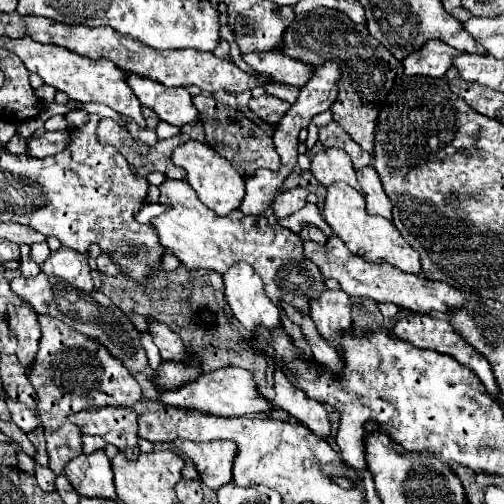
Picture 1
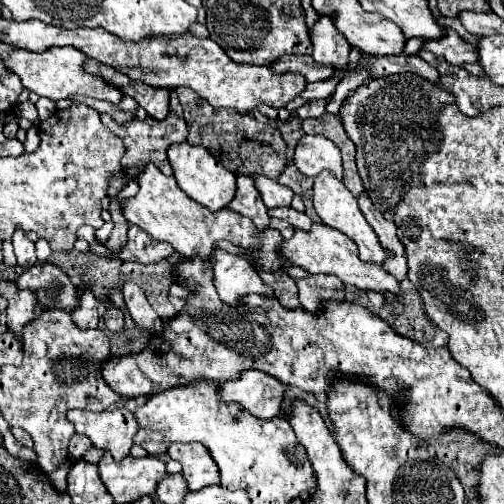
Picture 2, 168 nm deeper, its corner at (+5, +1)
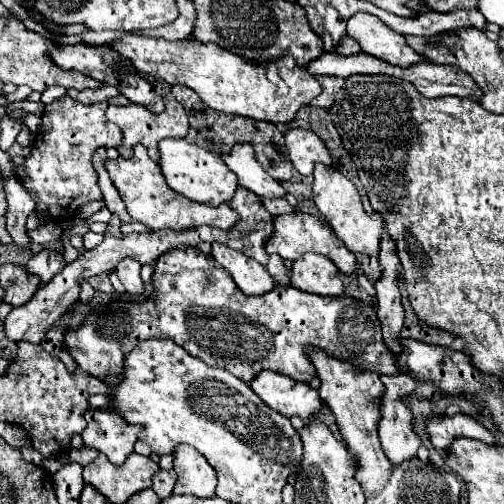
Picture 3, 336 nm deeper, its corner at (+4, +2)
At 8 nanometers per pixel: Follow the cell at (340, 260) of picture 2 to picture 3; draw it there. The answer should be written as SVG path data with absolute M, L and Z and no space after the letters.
M296 212L296 214L274 216L274 232L264 248L268 254L278 254L284 260L296 260L306 252L316 252L316 254L328 256L338 266L338 270L344 274L350 274L356 268L356 256L342 246L342 242L336 238L334 230L328 226L326 220L312 216L312 214Z

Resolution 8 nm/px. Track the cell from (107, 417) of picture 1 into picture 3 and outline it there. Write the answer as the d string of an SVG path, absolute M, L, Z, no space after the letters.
M88 410L84 418L88 422L82 432L84 446L106 454L112 464L124 464L128 454L134 452L142 426L128 426L110 410Z

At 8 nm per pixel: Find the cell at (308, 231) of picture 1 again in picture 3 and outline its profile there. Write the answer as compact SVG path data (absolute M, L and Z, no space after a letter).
M262 198L262 204L264 208L272 214L272 216L280 216L280 214L290 214L290 212L296 212L296 208L292 208L286 198Z

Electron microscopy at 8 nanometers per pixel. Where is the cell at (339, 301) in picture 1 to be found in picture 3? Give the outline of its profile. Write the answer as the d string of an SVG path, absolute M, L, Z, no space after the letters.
M304 254L298 258L292 268L292 286L304 292L340 292L342 294L342 280L338 278L338 268L332 260L322 254Z

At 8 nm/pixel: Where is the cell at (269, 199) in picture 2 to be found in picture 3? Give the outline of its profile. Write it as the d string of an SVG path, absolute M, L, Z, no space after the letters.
M236 144L230 154L222 154L222 160L238 176L238 184L260 198L282 198L286 196L280 182L264 172L256 160L254 148L250 144Z

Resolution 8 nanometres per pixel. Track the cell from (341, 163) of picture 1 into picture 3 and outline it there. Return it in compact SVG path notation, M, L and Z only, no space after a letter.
M290 128L284 132L284 138L286 138L286 150L290 156L290 162L300 174L304 176L312 174L314 162L332 164L332 156L328 148L312 130Z

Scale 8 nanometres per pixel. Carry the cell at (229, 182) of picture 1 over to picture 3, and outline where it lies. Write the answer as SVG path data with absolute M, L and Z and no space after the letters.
M172 138L160 140L158 150L160 150L158 166L160 166L162 176L166 178L168 186L174 192L180 192L194 202L204 202L210 206L220 206L222 202L232 200L232 196L238 188L238 178L236 178L236 174L232 174L232 170L224 164L224 160L220 156L216 156L200 146L194 146L186 140L172 140Z

